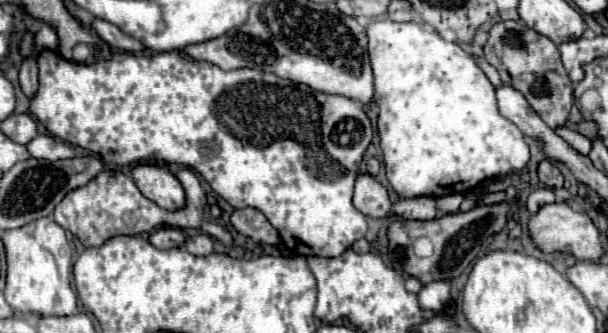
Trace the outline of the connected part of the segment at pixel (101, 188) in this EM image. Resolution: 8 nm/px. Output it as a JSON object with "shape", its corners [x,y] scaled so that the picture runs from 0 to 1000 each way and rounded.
{"shape":[[[296,508],[289,520],[293,544],[299,550],[306,574],[306,622],[293,634],[270,634],[260,616],[253,616],[247,598],[240,598],[224,550],[204,526],[201,514],[168,514],[151,544],[145,544],[138,562],[128,562],[115,574],[89,628],[92,670],[112,694],[118,694],[141,742],[161,742],[181,712],[191,706],[227,706],[250,694],[257,676],[283,676],[283,682],[329,682],[339,706],[362,724],[365,736],[382,736],[382,706],[355,676],[336,658],[336,622],[339,622],[339,580],[329,562],[326,532],[313,508]]]}

